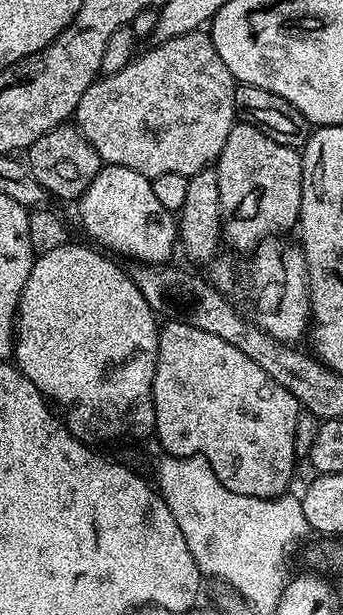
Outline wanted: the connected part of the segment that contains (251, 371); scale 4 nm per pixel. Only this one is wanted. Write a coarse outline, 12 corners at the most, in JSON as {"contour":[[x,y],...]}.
{"contour":[[166,321],[155,438],[223,488],[290,489],[302,408],[251,356]]}

